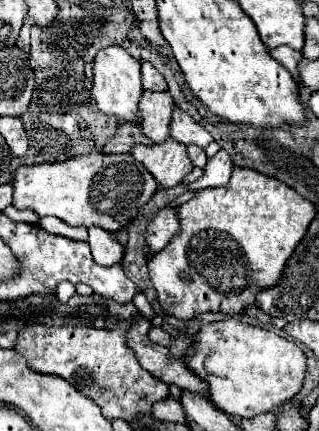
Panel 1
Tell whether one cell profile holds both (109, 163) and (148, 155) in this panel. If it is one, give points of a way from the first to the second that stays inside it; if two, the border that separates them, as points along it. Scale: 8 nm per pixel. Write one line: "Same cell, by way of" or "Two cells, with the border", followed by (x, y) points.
Two cells, with the border (131, 153), (131, 155), (138, 162), (141, 162), (148, 169), (148, 172), (150, 172), (150, 174), (154, 176), (156, 182), (159, 184), (159, 188)

